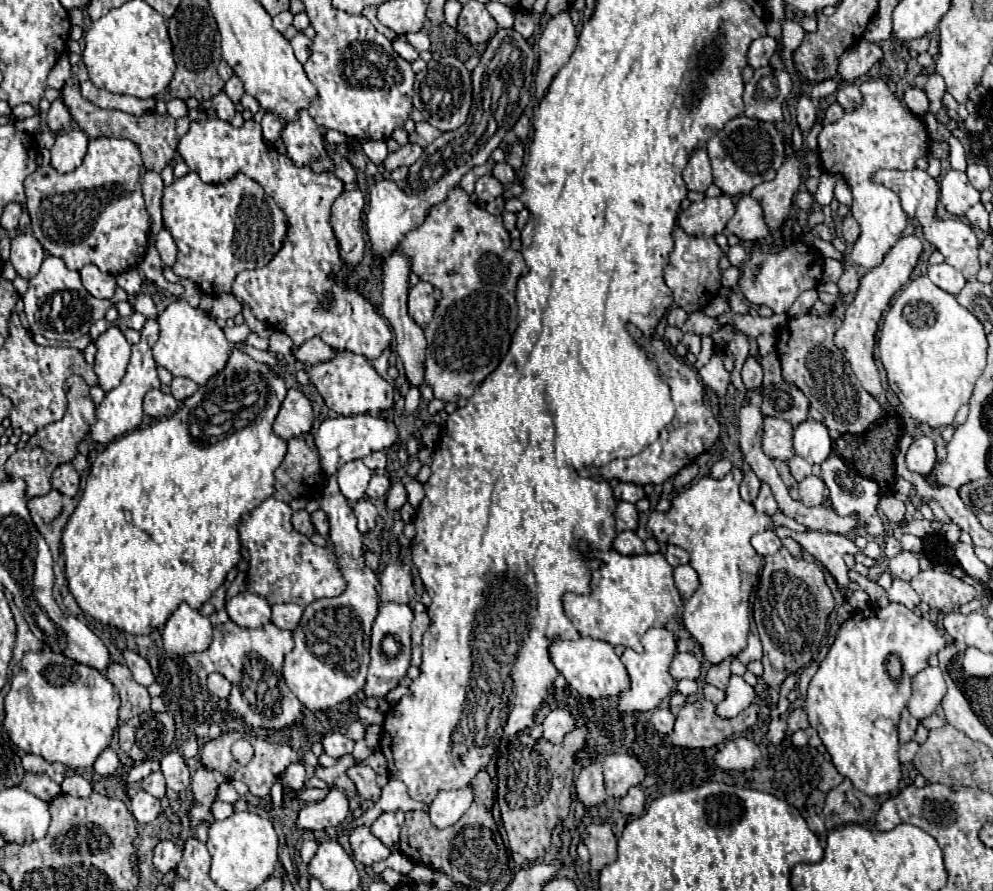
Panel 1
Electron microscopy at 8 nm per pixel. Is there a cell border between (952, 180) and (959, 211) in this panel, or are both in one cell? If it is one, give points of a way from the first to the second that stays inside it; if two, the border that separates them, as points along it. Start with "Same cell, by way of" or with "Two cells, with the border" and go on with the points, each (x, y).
Same cell, by way of (957, 196)

